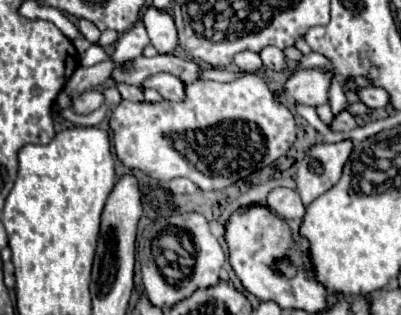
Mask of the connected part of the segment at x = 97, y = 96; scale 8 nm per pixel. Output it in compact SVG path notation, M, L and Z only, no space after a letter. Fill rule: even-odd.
M88 90L88 92L84 92L84 96L78 96L72 102L72 108L78 114L90 114L96 108L100 108L102 102L104 102L104 94L100 90Z

